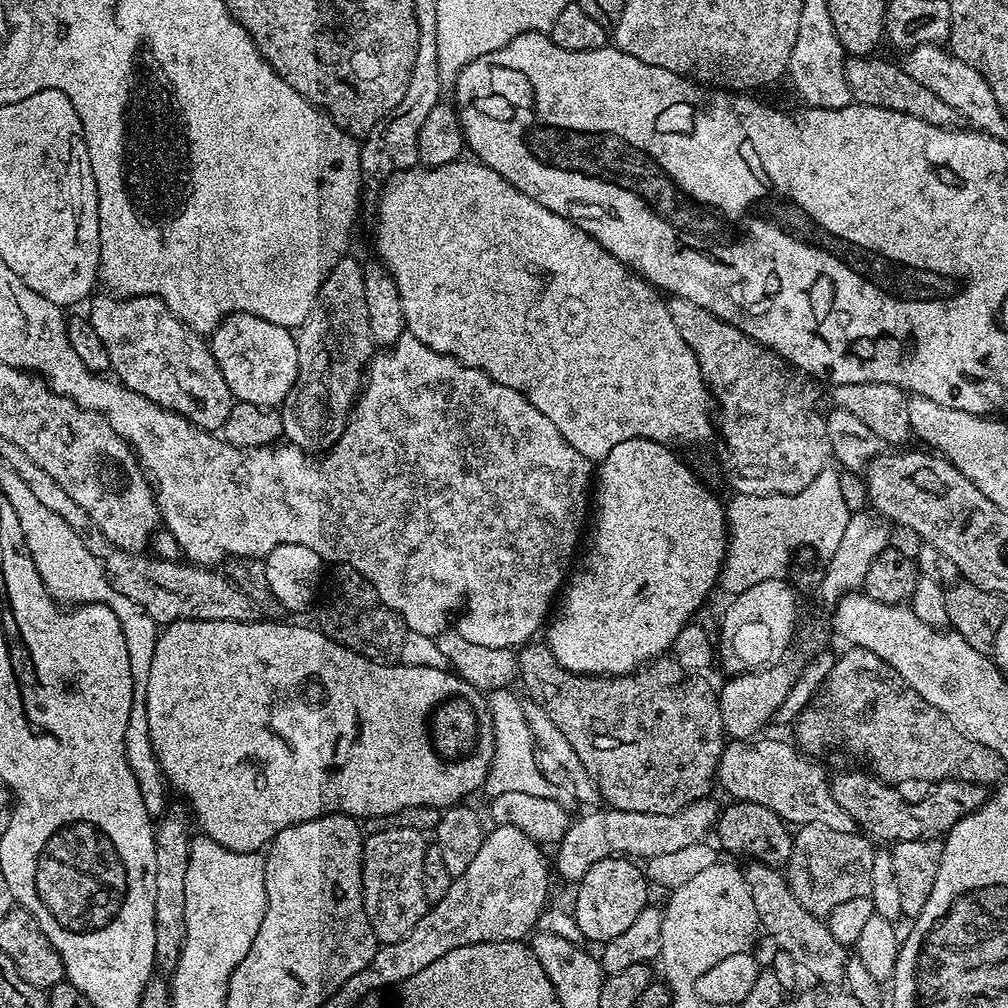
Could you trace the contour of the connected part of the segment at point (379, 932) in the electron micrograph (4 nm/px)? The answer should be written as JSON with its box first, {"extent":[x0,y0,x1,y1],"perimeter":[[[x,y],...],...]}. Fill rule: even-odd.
{"extent":[362,828,430,944],"perimeter":[[[387,828],[364,836],[362,898],[366,918],[380,944],[406,938],[428,913],[430,905],[422,886],[422,874],[429,845],[424,840],[425,833],[413,828]]]}

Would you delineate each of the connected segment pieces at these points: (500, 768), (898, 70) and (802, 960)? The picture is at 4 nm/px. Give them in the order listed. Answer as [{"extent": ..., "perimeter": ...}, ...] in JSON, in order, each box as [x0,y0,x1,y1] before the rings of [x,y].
[{"extent":[482,687,560,800],"perimeter":[[[511,687],[494,689],[487,693],[488,708],[492,711],[494,726],[494,758],[490,770],[486,774],[486,782],[482,789],[485,797],[491,798],[498,794],[510,794],[519,790],[522,794],[535,794],[538,798],[560,800],[560,788],[551,784],[544,777],[542,769],[536,765],[538,748],[530,734],[530,726],[526,722],[526,714],[521,697],[512,693]]]},{"extent":[844,56,958,130],"perimeter":[[[853,56],[844,61],[846,82],[850,86],[855,103],[910,114],[922,122],[930,122],[930,126],[949,130],[957,127],[958,117],[954,106],[946,106],[946,102],[942,102],[938,94],[914,82],[914,78],[910,78],[910,74],[906,74],[899,63],[891,64],[888,60],[876,59],[872,56]]]},{"extent":[743,862,849,986],"perimeter":[[[752,862],[743,869],[746,878],[746,886],[750,886],[750,898],[754,898],[754,910],[760,919],[759,927],[763,929],[767,935],[774,938],[777,949],[781,953],[784,952],[797,964],[800,968],[805,968],[810,975],[816,980],[821,980],[824,984],[836,984],[832,986],[840,986],[844,983],[844,974],[848,970],[849,949],[842,942],[838,942],[837,938],[831,934],[827,923],[821,917],[807,912],[803,908],[801,902],[795,897],[790,885],[787,882],[785,873],[778,868],[772,868],[768,864]]]}]

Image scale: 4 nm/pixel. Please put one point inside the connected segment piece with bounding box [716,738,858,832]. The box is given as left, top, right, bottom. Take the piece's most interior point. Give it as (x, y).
(770, 773)

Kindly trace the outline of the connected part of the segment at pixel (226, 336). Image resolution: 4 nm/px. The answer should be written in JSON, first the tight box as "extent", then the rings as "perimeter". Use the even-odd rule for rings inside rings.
{"extent":[210,312,298,408],"perimeter":[[[234,312],[231,316],[224,317],[220,325],[210,333],[210,347],[222,370],[222,378],[226,378],[226,386],[230,386],[233,397],[239,402],[254,402],[254,406],[276,408],[283,404],[288,391],[296,385],[298,378],[296,337],[289,329],[274,322],[266,322],[254,314]]]}

